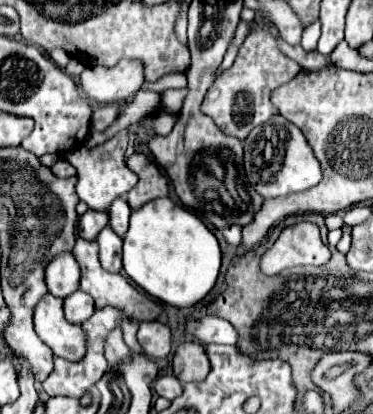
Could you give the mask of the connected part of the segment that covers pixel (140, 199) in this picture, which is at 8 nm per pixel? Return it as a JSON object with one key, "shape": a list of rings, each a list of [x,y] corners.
{"shape":[[[145,154],[129,156],[127,166],[139,176],[137,186],[127,194],[127,202],[133,210],[141,208],[149,200],[155,200],[159,196],[167,196],[167,192],[169,192],[167,178]]]}

